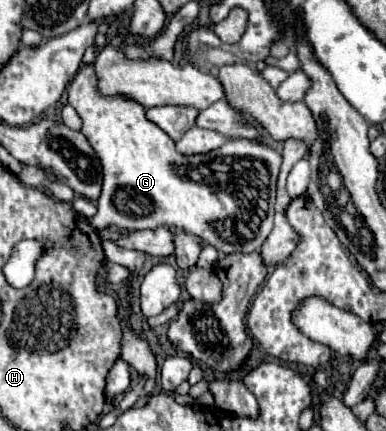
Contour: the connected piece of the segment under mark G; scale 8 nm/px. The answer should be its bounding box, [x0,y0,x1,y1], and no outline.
[68,64,282,254]

